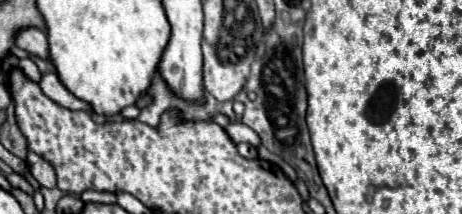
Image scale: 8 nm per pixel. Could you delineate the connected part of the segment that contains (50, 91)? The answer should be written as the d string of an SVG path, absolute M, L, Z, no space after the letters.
M54 72L42 74L40 88L42 88L42 92L50 100L54 100L56 104L60 104L64 108L70 108L70 110L90 110L90 108L86 108L86 104L82 104L82 100L78 100L76 96L70 96L70 92L66 92L66 88L62 88L62 82L58 80L58 76Z

